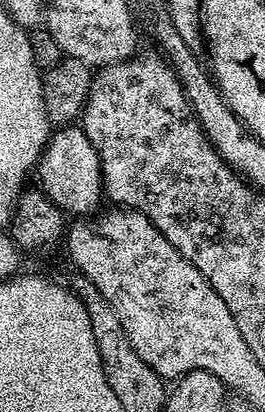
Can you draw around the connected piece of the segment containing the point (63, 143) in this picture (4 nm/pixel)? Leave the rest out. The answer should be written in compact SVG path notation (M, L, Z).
M66 124L51 133L36 174L42 177L42 193L47 194L67 215L93 215L99 209L97 206L104 202L102 161L92 140L88 140L86 133L77 125Z

